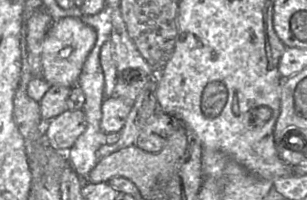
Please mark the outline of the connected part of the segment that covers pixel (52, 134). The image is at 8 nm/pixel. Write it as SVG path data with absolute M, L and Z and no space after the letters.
M66 109L44 124L49 145L57 152L67 152L86 129L86 117L82 109Z

